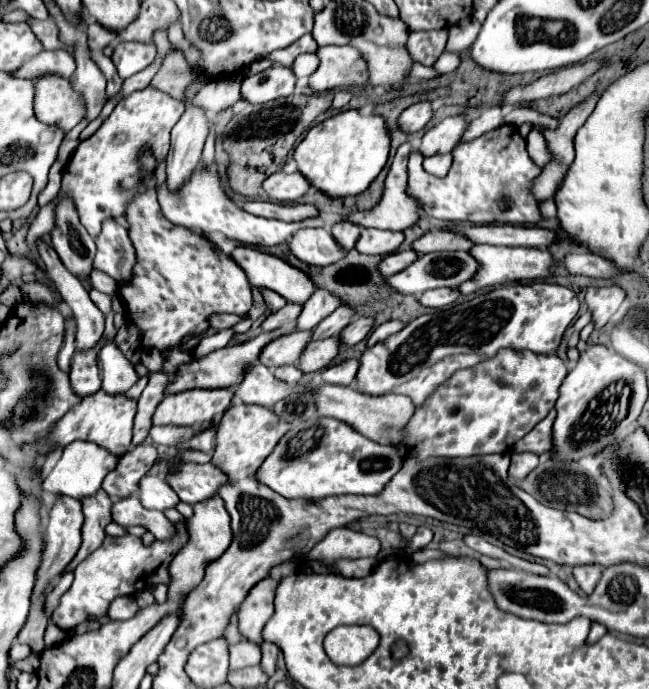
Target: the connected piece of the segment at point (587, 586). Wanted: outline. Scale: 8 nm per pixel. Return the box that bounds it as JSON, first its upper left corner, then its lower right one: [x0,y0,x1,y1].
[574,564,602,594]

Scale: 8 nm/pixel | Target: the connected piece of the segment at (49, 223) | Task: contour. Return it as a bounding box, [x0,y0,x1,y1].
[26,88,186,246]

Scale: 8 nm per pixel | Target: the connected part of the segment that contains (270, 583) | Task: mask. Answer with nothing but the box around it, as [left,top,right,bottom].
[238,578,276,645]

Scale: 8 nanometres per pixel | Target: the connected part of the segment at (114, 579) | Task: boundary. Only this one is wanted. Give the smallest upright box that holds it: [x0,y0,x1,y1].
[52,522,188,630]

